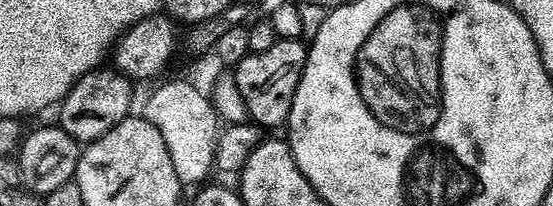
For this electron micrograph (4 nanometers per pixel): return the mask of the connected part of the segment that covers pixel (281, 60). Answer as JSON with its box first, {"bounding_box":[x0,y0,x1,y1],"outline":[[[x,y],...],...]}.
{"bounding_box":[232,39,307,130],"outline":[[[301,39],[278,40],[268,50],[251,52],[233,69],[232,75],[236,86],[240,86],[240,98],[244,98],[247,117],[253,123],[269,130],[289,121],[292,98],[306,70],[307,51],[307,45]]]}

